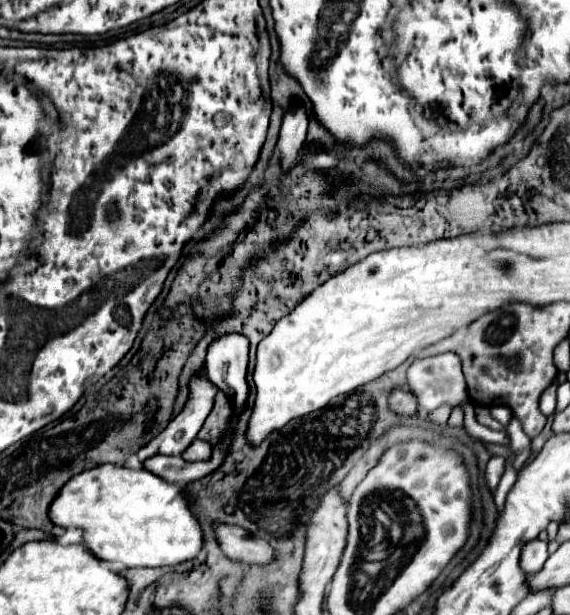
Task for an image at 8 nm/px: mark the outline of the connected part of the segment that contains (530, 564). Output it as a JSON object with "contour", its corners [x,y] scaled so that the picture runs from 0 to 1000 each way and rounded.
{"contour":[[[933,880],[930,886],[919,886],[919,896],[916,896],[916,925],[923,932],[933,932],[940,935],[940,928],[947,922],[954,922],[951,915],[961,909],[961,896],[958,896],[958,883],[954,880]]]}

